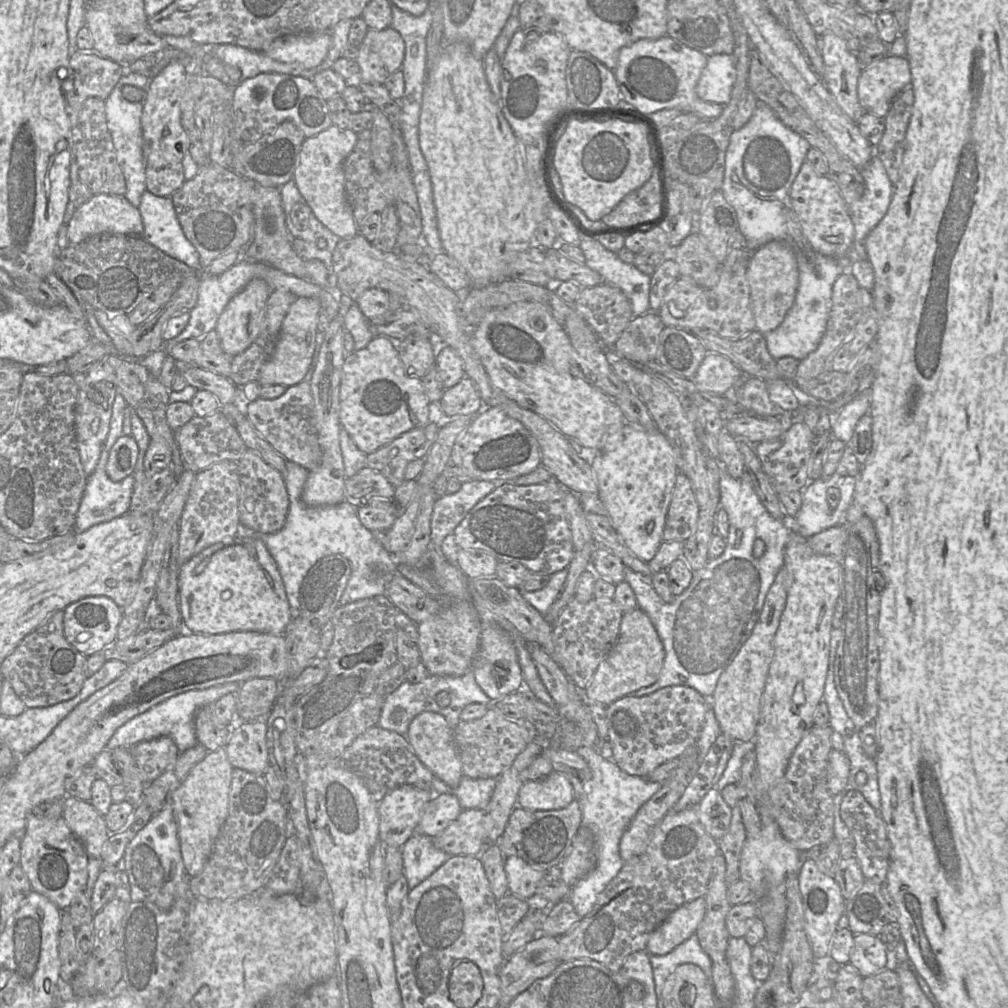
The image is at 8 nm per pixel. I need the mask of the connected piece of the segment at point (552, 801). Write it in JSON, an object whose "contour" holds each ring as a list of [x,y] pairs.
{"contour":[[[553,771],[540,780],[524,782],[518,793],[517,805],[530,811],[558,810],[573,800],[573,788],[568,778]]]}

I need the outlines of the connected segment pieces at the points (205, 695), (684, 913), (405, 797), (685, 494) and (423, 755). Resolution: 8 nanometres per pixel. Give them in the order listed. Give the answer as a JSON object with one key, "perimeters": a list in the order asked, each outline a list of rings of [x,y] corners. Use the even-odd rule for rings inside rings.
{"perimeters":[[[[227,682],[206,689],[189,690],[170,697],[120,726],[108,741],[107,748],[113,750],[117,747],[133,747],[141,741],[167,736],[174,741],[180,753],[184,752],[198,743],[194,726],[196,711],[202,706],[214,704],[225,694],[236,693],[243,682]]],[[[704,897],[685,903],[673,911],[651,934],[646,952],[666,955],[696,933],[706,913]]],[[[398,786],[378,803],[379,836],[384,846],[402,847],[416,832],[422,814],[434,796],[432,789]]],[[[679,472],[665,517],[662,541],[685,542],[695,531],[698,517],[699,506],[690,480]]],[[[429,711],[418,714],[410,723],[407,739],[416,756],[435,777],[452,788],[459,784],[463,777],[462,763],[454,740],[454,729],[443,715]]]]}

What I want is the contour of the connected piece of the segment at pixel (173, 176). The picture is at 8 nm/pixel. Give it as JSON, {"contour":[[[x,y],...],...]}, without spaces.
{"contour":[[[169,163],[159,168],[146,166],[146,190],[156,196],[171,197],[184,183],[182,163]]]}

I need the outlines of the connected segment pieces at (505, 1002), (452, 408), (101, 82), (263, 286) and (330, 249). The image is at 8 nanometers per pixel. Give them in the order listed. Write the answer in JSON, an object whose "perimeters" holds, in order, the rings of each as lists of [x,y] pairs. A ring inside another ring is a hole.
{"perimeters":[[[[537,935],[522,949],[506,958],[500,971],[500,1006],[508,1006],[521,992],[526,990],[536,980],[551,974],[560,964],[558,937]]],[[[467,376],[455,386],[445,389],[438,406],[445,419],[476,416],[484,408],[474,381]]],[[[72,51],[67,72],[63,78],[70,78],[73,90],[66,96],[65,111],[71,127],[78,122],[83,103],[89,97],[105,101],[123,76],[119,63],[92,51]]],[[[252,279],[227,304],[216,324],[222,349],[229,355],[244,352],[257,338],[266,315],[266,307],[272,289],[262,279]]],[[[294,180],[288,181],[279,188],[279,191],[290,236],[305,242],[305,250],[302,252],[301,258],[306,261],[320,260],[328,269],[331,269],[334,249],[342,239],[316,218]],[[319,238],[326,240],[325,249],[318,248]]]]}

